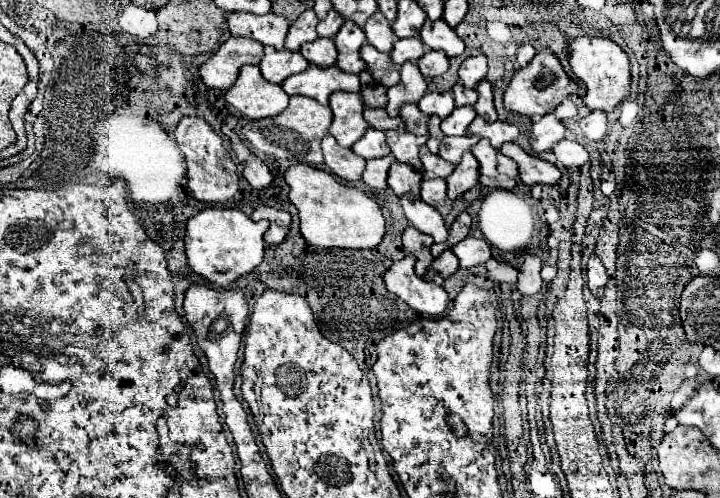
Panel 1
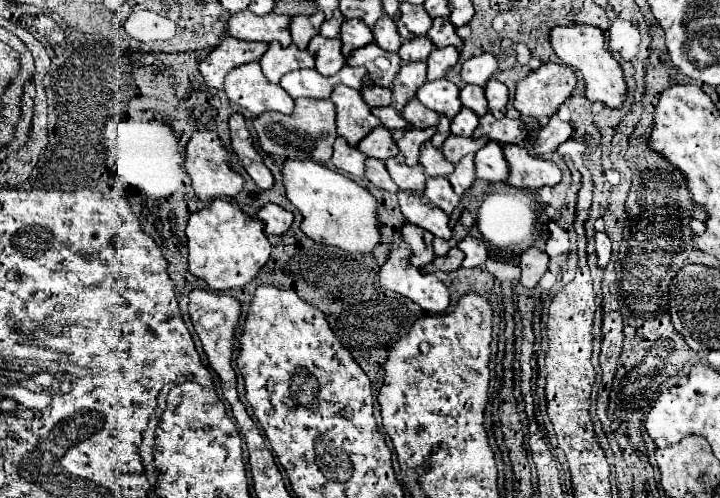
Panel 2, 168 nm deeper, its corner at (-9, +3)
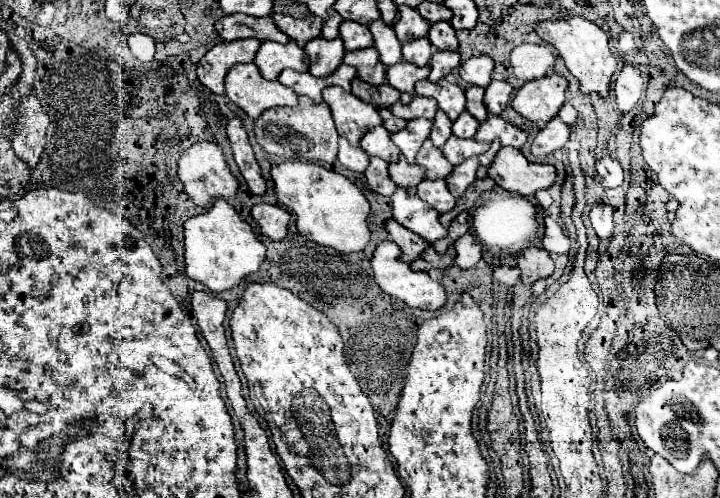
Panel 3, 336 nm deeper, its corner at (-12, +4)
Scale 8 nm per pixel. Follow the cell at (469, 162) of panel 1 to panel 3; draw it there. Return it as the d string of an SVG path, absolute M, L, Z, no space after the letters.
M472 156L472 158L464 160L462 164L458 164L458 166L452 170L452 174L446 178L452 196L460 198L460 196L466 192L466 188L476 180L476 170L478 170L478 166L480 166L478 158Z

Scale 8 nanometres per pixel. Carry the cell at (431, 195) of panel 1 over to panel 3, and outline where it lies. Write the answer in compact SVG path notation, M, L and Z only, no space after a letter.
M422 180L418 186L418 196L440 214L450 212L456 206L456 198L450 194L446 180Z

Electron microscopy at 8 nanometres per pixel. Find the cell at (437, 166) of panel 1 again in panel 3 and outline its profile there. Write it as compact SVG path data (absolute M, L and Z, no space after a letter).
M426 140L420 148L420 152L416 154L416 164L426 168L426 178L428 180L436 180L436 178L446 178L452 172L452 164L444 158L442 150L436 148L430 140Z

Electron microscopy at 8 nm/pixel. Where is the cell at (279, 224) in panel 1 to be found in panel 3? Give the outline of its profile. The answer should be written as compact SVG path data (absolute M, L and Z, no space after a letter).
M256 204L252 208L252 218L258 222L262 236L270 240L282 240L288 234L288 210L274 204Z

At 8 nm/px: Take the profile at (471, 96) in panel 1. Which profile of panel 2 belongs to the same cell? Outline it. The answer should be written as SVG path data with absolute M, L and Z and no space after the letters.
M465 85L461 89L461 103L463 107L471 109L477 117L487 113L487 99L483 95L483 87L479 85Z

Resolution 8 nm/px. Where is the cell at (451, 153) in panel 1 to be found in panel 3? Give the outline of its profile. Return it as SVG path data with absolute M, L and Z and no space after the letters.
M450 136L448 142L444 144L442 148L442 154L446 156L446 160L450 164L462 164L466 158L470 156L478 156L482 152L488 150L488 142L476 142L476 140L462 140L462 138L456 138L456 136Z

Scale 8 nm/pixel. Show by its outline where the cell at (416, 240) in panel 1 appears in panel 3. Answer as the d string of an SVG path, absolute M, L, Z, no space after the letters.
M396 220L386 222L386 230L390 232L390 238L402 248L402 258L400 260L404 260L406 264L412 264L430 246L424 238L420 238L416 232L400 226Z

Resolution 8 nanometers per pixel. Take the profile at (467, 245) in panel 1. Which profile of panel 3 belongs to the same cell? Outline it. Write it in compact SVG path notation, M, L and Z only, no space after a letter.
M464 234L460 240L456 240L454 248L458 252L456 264L460 268L474 268L482 258L482 244L472 234Z

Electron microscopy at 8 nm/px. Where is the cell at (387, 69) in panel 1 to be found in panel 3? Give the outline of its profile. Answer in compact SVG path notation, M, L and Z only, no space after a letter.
M374 48L354 50L344 54L344 64L356 66L358 76L372 84L384 84L386 82L386 66L380 62L378 52Z

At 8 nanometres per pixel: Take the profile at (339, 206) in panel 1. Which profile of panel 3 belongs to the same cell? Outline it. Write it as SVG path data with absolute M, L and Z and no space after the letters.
M284 162L272 168L272 178L278 202L296 212L296 226L302 236L346 254L360 252L368 246L370 202L346 176L312 162Z

